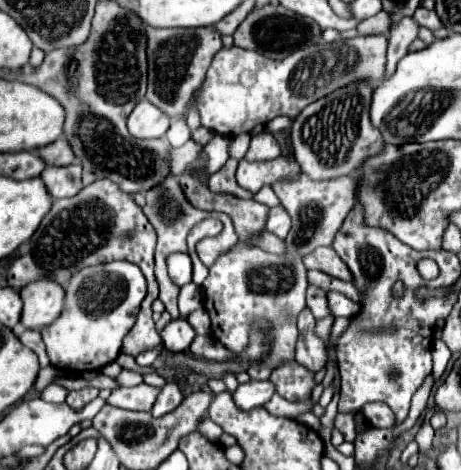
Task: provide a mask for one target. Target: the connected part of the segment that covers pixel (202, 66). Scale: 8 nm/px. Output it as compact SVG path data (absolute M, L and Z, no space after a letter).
M214 27L198 29L148 29L148 86L146 99L170 119L182 119L194 91L204 83L214 55L222 49L222 37Z

